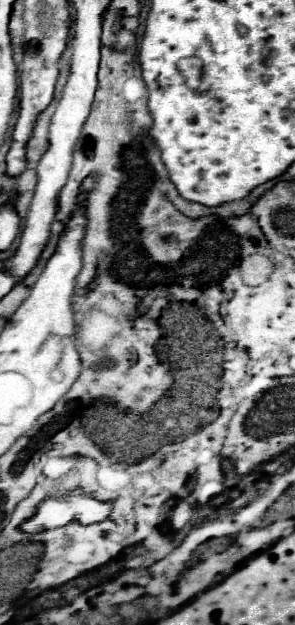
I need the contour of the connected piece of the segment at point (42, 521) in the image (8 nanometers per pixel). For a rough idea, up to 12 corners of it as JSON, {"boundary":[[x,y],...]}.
{"boundary":[[80,490],[48,498],[38,514],[24,522],[24,532],[100,522],[110,502],[98,502]]}

